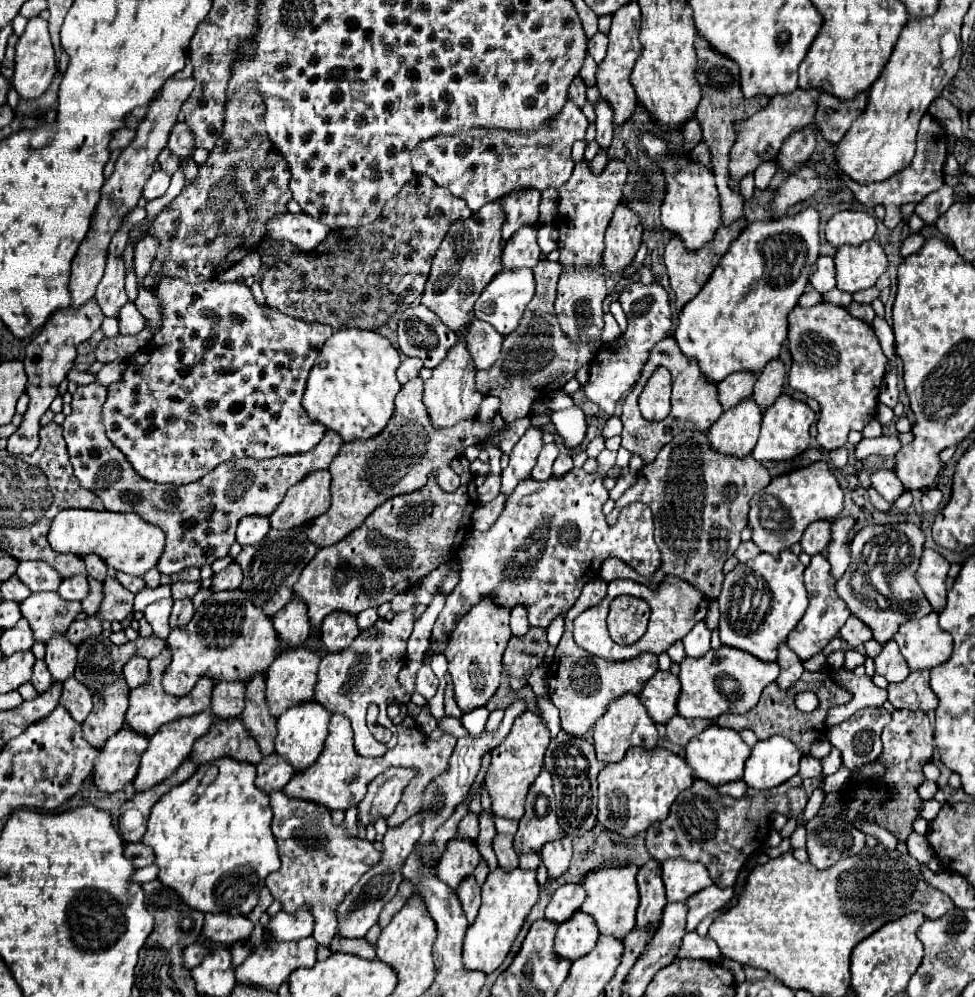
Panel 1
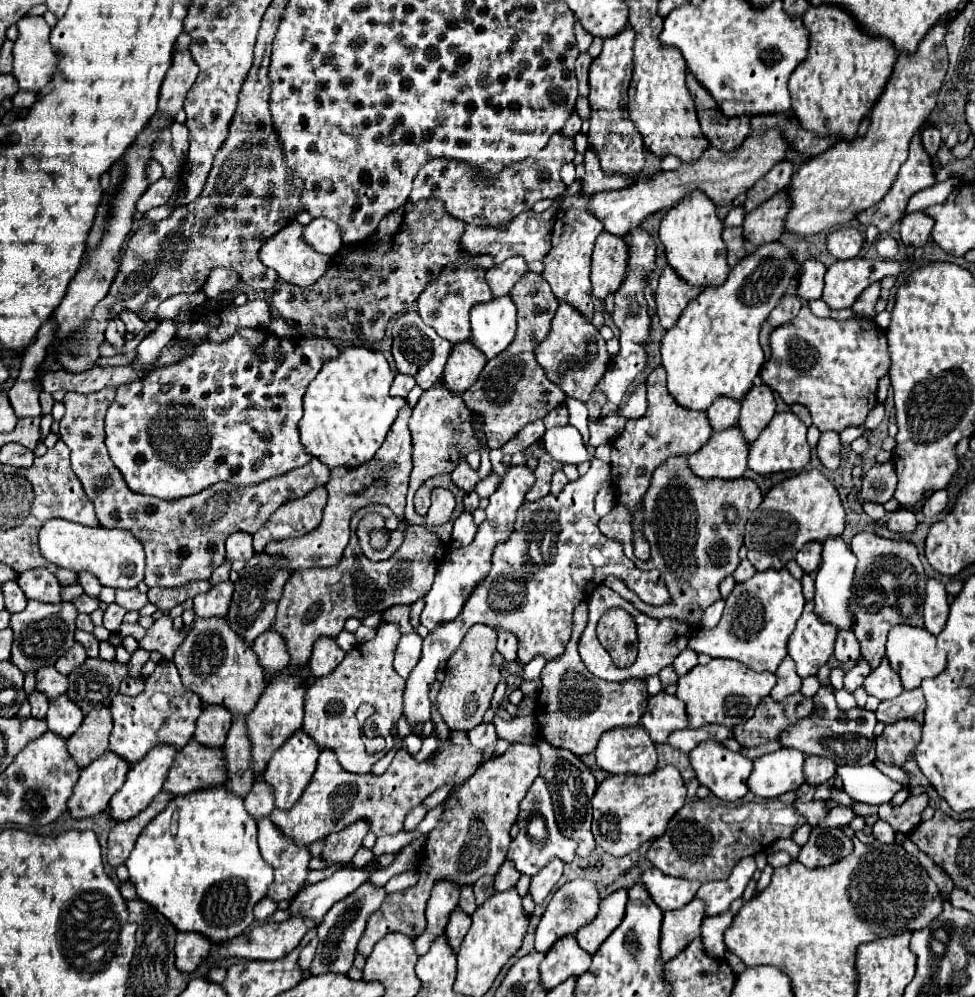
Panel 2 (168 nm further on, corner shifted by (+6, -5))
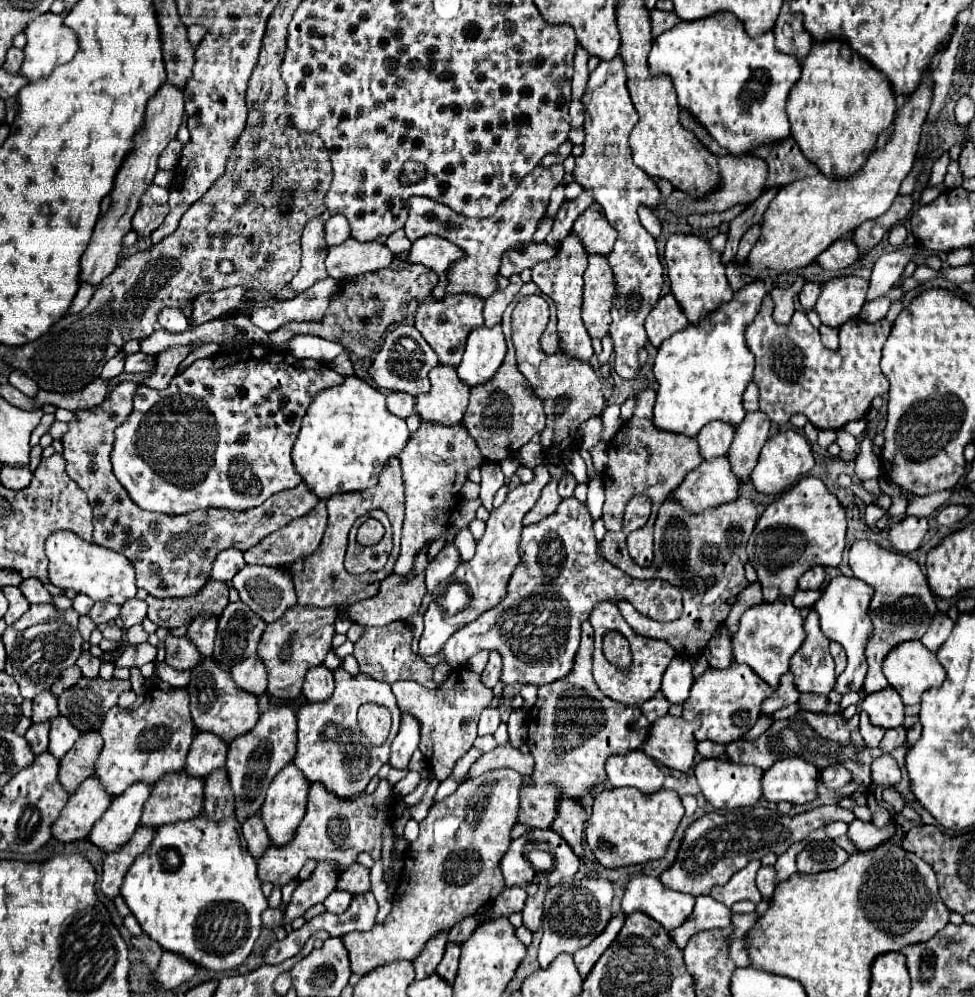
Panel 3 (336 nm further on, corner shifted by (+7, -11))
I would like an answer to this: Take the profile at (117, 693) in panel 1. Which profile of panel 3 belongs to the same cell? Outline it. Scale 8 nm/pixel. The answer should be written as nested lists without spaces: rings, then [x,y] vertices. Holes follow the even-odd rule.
[[[85,731],[61,759],[59,781],[69,793],[73,793],[87,777],[95,773],[95,759],[99,757],[101,747],[103,739],[99,739],[99,731]]]

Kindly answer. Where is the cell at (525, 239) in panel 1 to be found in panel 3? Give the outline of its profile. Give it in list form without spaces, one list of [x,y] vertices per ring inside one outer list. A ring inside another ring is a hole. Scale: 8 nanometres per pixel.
[[[511,275],[509,279],[509,285],[505,289],[497,289],[495,295],[487,297],[485,299],[485,311],[483,311],[483,317],[485,317],[485,325],[487,327],[493,327],[497,323],[501,323],[501,315],[503,311],[507,309],[507,305],[511,303],[511,299],[515,297],[515,293],[521,289],[523,281],[519,275]]]

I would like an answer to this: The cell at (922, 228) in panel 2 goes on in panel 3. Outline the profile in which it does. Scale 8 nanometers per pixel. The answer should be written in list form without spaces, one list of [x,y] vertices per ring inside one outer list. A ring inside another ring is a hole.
[[[913,243],[913,245],[903,245],[893,253],[881,255],[875,261],[875,267],[873,267],[873,273],[871,273],[871,285],[869,285],[869,291],[867,291],[867,301],[873,301],[873,299],[885,295],[897,283],[905,265],[913,259],[913,255],[917,251],[919,251],[919,245]]]

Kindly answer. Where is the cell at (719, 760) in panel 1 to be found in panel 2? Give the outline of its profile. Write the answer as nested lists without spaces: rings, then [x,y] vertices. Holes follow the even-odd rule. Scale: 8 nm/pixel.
[[[704,741],[700,743],[692,753],[690,753],[690,763],[696,771],[696,779],[700,785],[708,787],[718,799],[724,801],[736,801],[742,799],[748,793],[748,777],[752,773],[752,761],[742,757],[740,753],[734,753],[730,749],[726,749],[722,743],[716,741]]]

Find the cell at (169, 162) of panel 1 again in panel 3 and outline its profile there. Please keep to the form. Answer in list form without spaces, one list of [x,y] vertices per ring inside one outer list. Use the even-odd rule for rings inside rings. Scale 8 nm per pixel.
[[[175,139],[175,141],[163,151],[163,155],[159,157],[159,169],[165,169],[165,171],[175,169],[175,165],[177,165],[177,161],[179,161],[179,155],[181,155],[181,143]]]

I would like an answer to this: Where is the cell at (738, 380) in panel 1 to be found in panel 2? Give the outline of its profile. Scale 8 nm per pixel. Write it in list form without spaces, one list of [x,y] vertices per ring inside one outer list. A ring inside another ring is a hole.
[[[720,397],[720,401],[714,401],[706,411],[712,431],[724,431],[738,425],[738,413],[740,401],[728,401],[728,397]]]

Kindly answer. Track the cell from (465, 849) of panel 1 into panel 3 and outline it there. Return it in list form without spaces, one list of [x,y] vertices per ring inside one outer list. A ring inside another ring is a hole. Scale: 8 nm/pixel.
[[[439,931],[439,935],[435,935],[435,939],[427,941],[427,947],[421,951],[419,959],[413,959],[415,979],[423,979],[423,977],[435,973],[441,957],[445,953],[447,937],[449,937],[449,931]]]

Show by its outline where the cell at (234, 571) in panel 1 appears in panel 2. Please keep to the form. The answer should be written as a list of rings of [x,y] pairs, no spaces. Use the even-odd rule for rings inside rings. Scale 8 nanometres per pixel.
[[[224,581],[214,585],[208,593],[200,593],[194,597],[194,613],[196,617],[208,619],[208,617],[224,617],[232,599],[232,583]]]

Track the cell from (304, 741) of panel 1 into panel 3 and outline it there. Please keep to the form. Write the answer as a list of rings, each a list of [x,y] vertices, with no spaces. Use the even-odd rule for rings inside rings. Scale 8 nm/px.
[[[287,763],[287,767],[283,767],[283,771],[279,771],[279,775],[275,775],[275,779],[271,781],[265,803],[261,807],[261,817],[265,821],[265,827],[267,827],[267,833],[269,833],[273,845],[281,847],[293,837],[295,829],[299,827],[299,823],[305,815],[309,787],[311,787],[311,783],[307,783],[307,779],[303,779],[303,773],[295,767],[295,763]]]

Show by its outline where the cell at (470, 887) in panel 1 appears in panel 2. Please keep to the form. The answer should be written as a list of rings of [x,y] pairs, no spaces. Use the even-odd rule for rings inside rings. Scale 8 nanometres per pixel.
[[[456,909],[456,913],[452,913],[452,921],[448,921],[448,929],[446,929],[446,939],[454,953],[458,953],[460,943],[462,943],[464,935],[468,933],[468,929],[470,929],[470,917],[466,913],[462,913],[460,909]]]

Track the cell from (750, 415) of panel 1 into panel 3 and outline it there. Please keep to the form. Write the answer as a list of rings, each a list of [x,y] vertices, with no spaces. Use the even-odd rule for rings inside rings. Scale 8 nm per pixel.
[[[727,455],[711,461],[701,461],[695,471],[689,471],[683,483],[673,491],[673,497],[683,503],[691,513],[701,513],[703,509],[729,503],[737,499],[741,483],[731,471]]]

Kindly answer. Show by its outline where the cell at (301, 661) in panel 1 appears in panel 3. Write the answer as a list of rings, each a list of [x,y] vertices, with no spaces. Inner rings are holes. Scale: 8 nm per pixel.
[[[273,705],[265,713],[261,713],[255,729],[251,729],[247,735],[239,735],[239,739],[233,739],[229,743],[229,755],[227,755],[227,773],[229,781],[235,793],[235,815],[239,821],[259,811],[259,807],[265,801],[265,791],[271,783],[271,779],[295,757],[295,735],[297,735],[297,717],[291,705]]]

